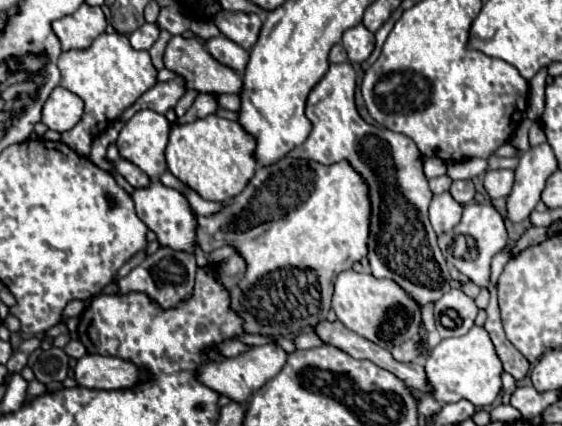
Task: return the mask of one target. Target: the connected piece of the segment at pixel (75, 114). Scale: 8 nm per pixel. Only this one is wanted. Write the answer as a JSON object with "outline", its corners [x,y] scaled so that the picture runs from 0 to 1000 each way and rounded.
{"outline":[[[100,204],[78,242],[75,289],[93,308],[114,312],[128,303],[146,275],[146,232],[114,204]]]}

